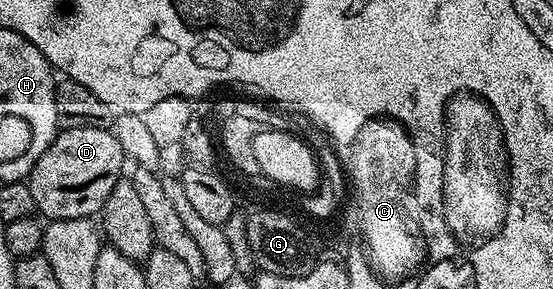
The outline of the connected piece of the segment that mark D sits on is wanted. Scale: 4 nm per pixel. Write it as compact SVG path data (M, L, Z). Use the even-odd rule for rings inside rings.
M104 126L66 128L57 131L50 146L34 162L26 177L30 194L34 194L36 212L49 221L86 220L101 211L106 198L122 179L120 171L126 155L114 132ZM44 215L44 216L43 216Z

